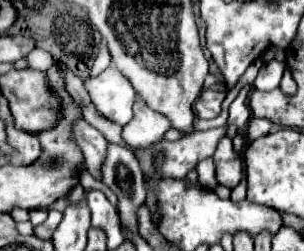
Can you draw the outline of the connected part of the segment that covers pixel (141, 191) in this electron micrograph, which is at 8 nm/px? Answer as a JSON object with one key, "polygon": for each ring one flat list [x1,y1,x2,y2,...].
{"polygon":[[108,143,106,161,102,161,102,183,118,195,122,223,138,233,136,209,146,201,146,183,138,159,130,149]]}

